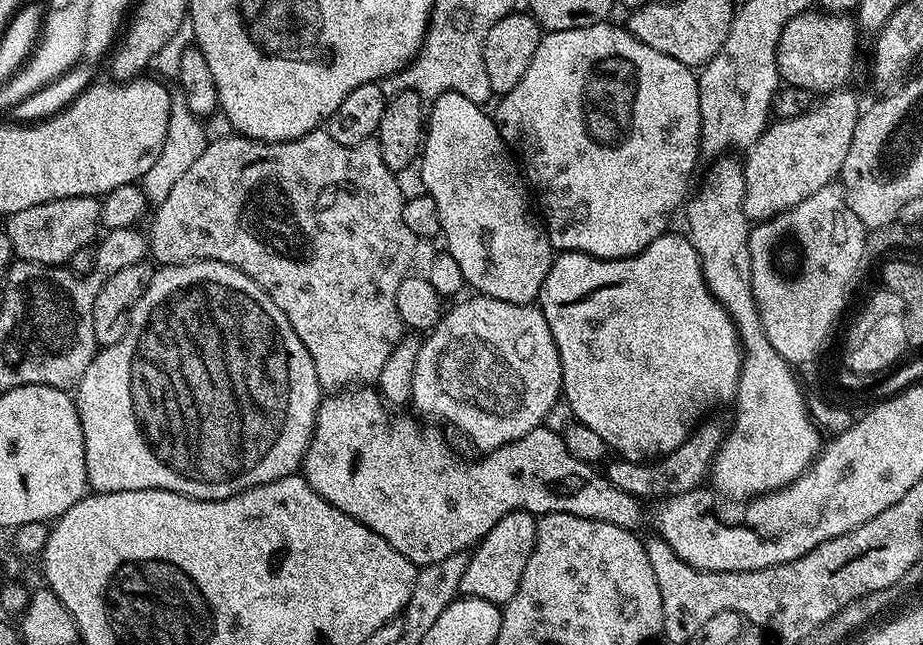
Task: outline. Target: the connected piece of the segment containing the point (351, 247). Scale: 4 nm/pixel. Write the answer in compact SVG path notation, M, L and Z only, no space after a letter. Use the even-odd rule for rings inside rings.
M317 130L306 134L297 140L282 142L266 142L251 140L248 136L231 134L209 139L206 150L192 165L186 169L186 174L174 182L170 194L161 204L155 205L151 213L152 225L146 228L148 250L151 259L156 259L157 265L189 264L191 260L213 260L226 266L234 266L246 274L269 296L286 314L290 326L294 326L294 334L302 338L310 358L314 362L314 370L318 374L318 382L324 390L344 390L349 386L368 386L379 381L382 366L386 366L386 358L396 349L405 335L406 329L402 318L398 318L398 286L402 286L404 277L413 271L412 259L416 256L418 237L402 222L402 210L406 199L405 193L400 193L397 173L388 169L382 162L382 150L379 139L373 138L358 146L342 146L342 142L334 142L327 130Z

